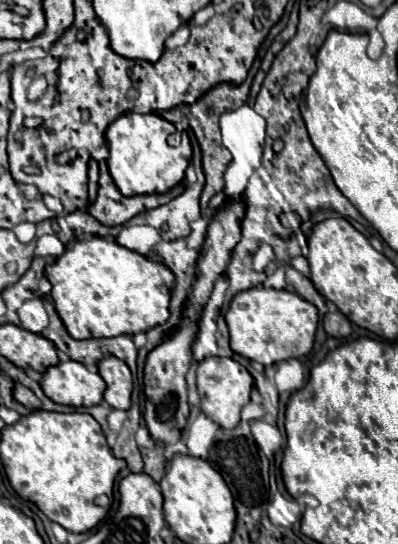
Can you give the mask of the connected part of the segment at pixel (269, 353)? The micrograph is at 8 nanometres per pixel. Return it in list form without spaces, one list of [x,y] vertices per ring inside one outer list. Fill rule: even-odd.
[[[260,286],[238,292],[232,298],[226,312],[226,324],[230,330],[230,346],[236,354],[270,366],[310,352],[318,328],[318,310],[294,292]]]

